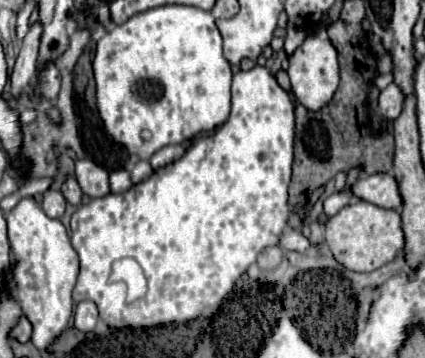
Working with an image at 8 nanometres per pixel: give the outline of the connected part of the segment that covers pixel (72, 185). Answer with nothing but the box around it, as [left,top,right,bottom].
[60,177,82,205]

